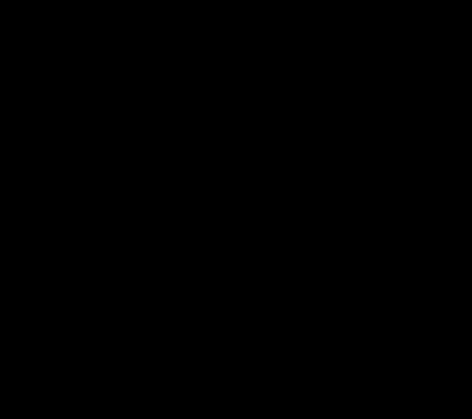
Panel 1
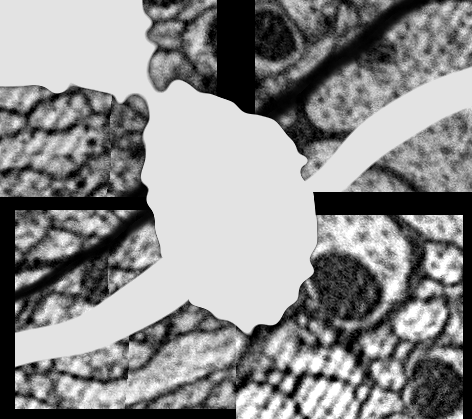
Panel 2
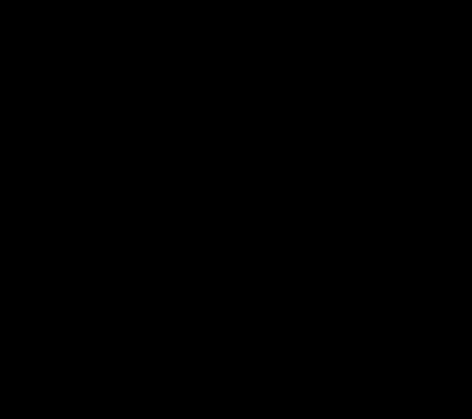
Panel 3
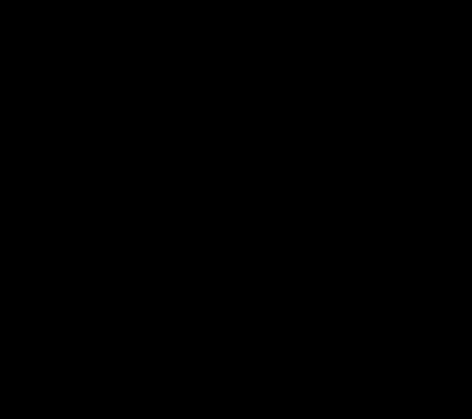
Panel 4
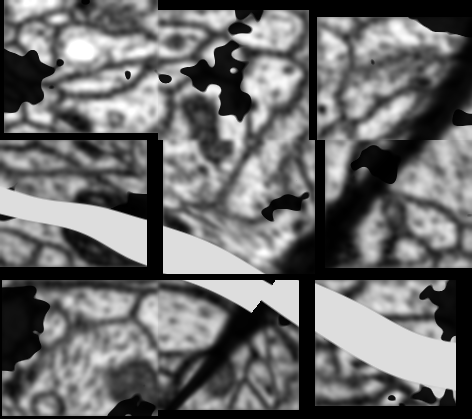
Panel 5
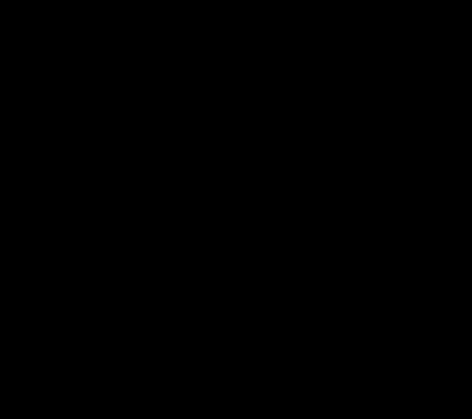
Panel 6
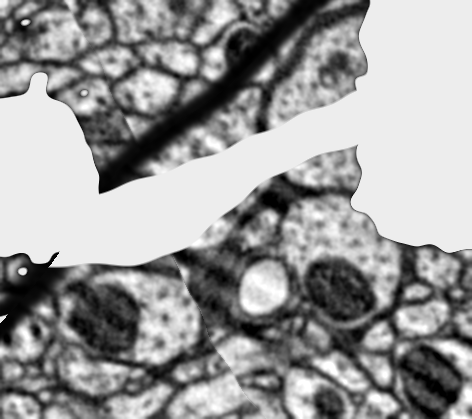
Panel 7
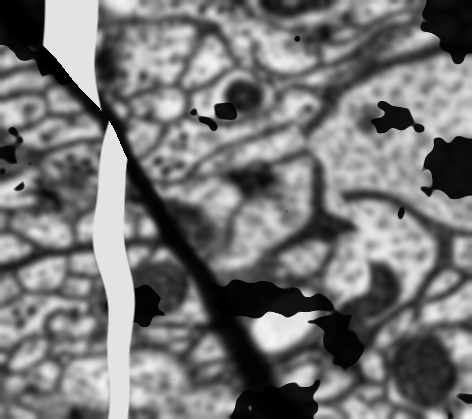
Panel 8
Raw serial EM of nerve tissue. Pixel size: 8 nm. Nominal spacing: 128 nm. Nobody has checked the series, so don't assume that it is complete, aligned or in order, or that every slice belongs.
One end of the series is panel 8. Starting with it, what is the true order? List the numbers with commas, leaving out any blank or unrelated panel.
8, 7, 2, 5

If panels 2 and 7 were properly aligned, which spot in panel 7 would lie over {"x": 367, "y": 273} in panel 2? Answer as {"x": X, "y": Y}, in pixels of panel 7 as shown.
{"x": 360, "y": 279}

